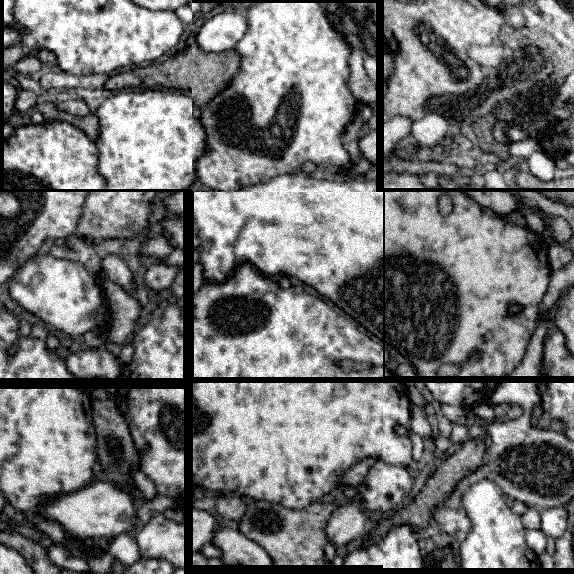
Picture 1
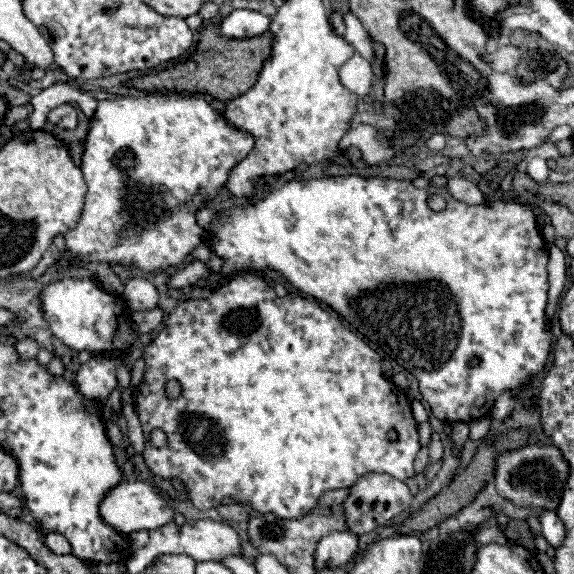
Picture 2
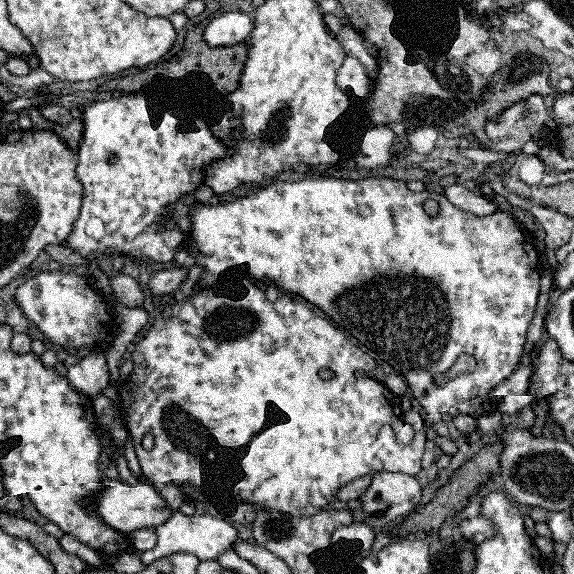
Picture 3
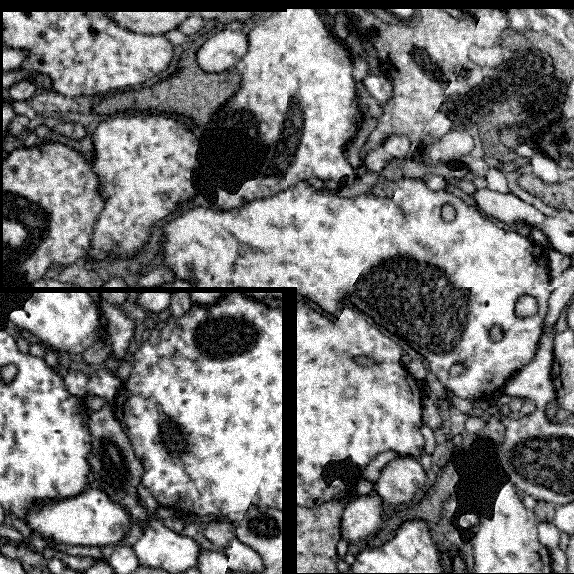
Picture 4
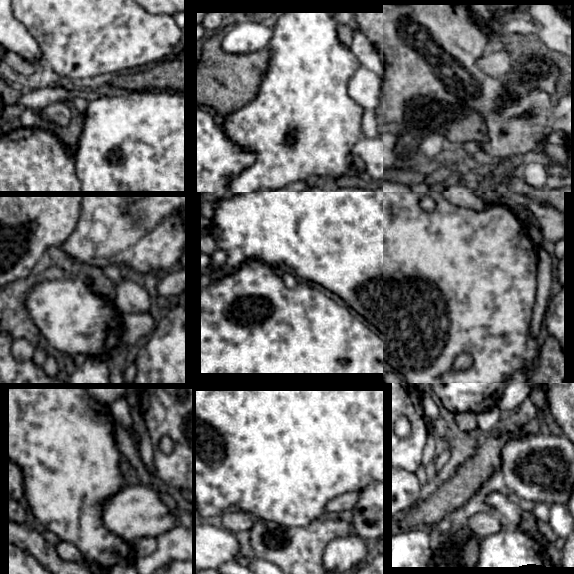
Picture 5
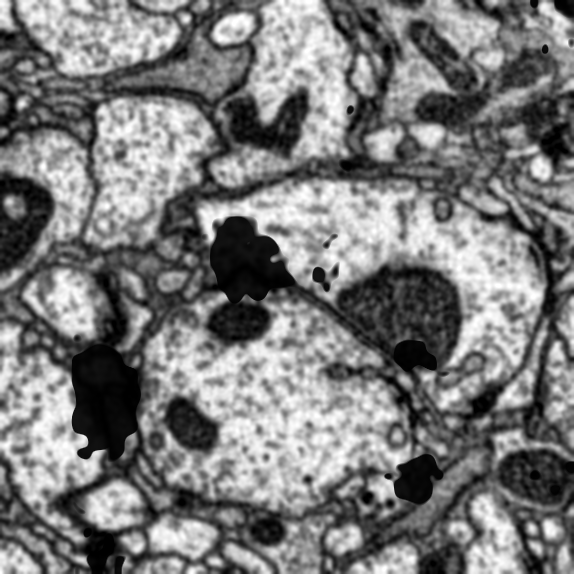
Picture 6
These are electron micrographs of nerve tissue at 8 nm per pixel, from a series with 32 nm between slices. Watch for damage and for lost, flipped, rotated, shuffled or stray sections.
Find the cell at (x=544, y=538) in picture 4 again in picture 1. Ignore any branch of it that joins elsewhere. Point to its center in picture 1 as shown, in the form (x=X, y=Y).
(x=536, y=539)

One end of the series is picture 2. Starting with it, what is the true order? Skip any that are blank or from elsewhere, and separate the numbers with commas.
2, 5, 3, 6, 1, 4

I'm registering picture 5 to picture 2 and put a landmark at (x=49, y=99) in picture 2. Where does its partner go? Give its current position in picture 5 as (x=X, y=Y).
(x=41, y=98)

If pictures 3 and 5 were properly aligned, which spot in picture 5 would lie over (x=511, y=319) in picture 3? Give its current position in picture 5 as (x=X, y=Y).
(x=509, y=317)

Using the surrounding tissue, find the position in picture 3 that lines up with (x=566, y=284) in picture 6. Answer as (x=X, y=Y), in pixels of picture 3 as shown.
(x=557, y=286)

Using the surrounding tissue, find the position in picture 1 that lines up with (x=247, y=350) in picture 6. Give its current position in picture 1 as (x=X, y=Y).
(x=249, y=343)

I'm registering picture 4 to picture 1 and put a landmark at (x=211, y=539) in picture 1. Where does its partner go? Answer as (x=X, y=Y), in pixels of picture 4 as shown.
(x=200, y=564)

